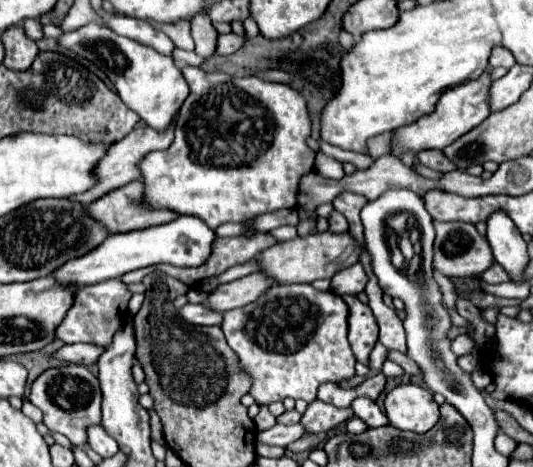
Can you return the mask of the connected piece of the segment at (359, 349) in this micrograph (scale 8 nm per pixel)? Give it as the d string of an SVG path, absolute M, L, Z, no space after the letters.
M342 296L348 304L348 340L352 344L352 352L358 362L368 364L368 354L378 340L378 324L372 316L372 310L362 304L356 296Z

